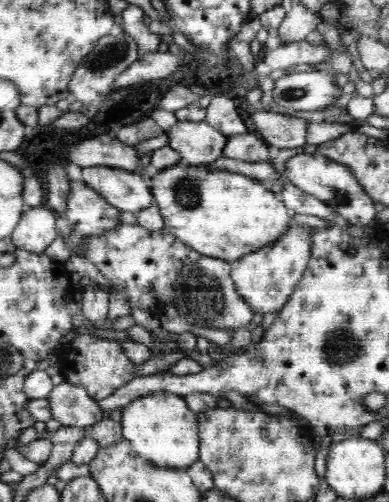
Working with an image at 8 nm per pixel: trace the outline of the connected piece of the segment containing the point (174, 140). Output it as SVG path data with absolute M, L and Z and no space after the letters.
M177 121L164 133L169 138L168 146L181 155L183 162L195 166L215 162L223 154L228 139L206 121Z

